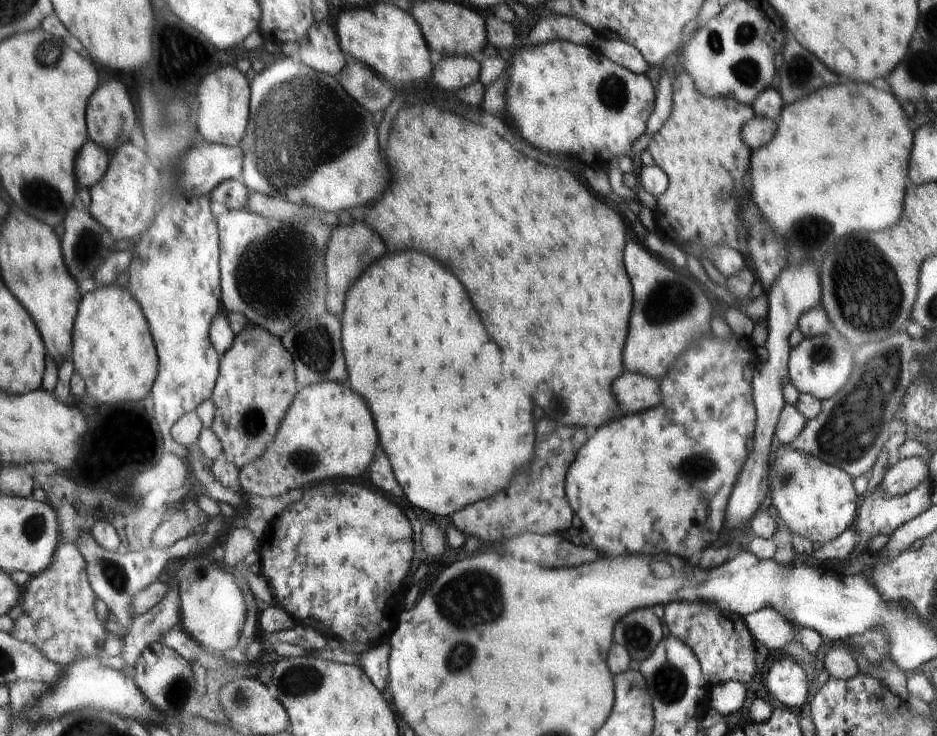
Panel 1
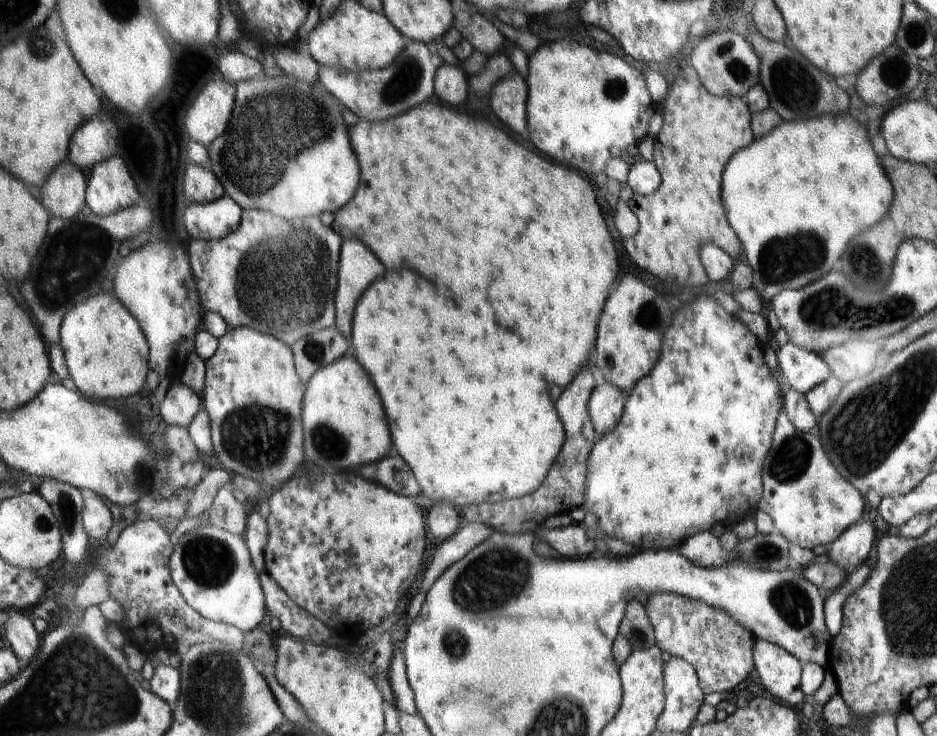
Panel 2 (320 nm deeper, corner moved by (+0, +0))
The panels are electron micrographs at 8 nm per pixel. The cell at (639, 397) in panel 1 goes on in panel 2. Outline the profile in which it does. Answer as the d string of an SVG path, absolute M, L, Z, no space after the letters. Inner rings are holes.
M613 384L594 387L588 401L588 414L598 437L612 432L624 412L627 394Z

